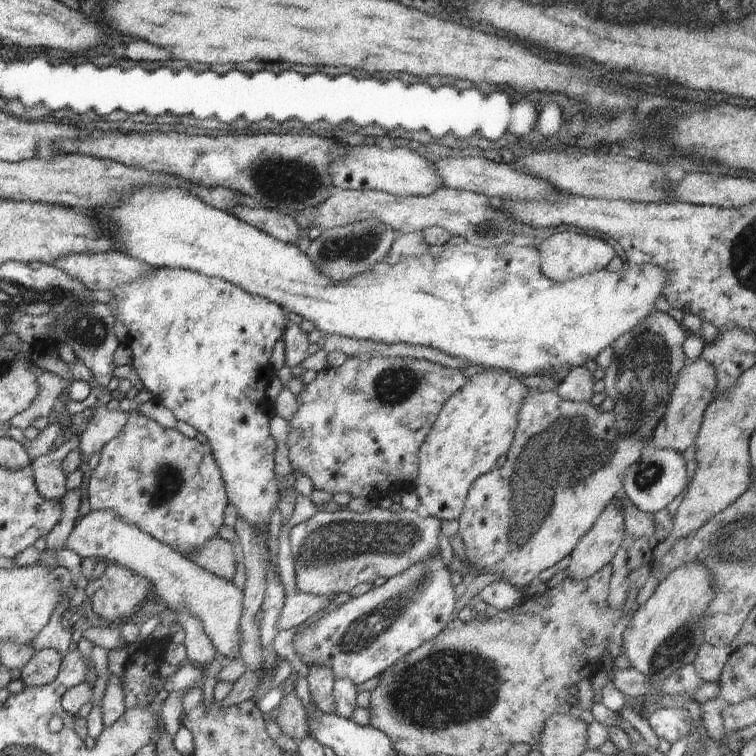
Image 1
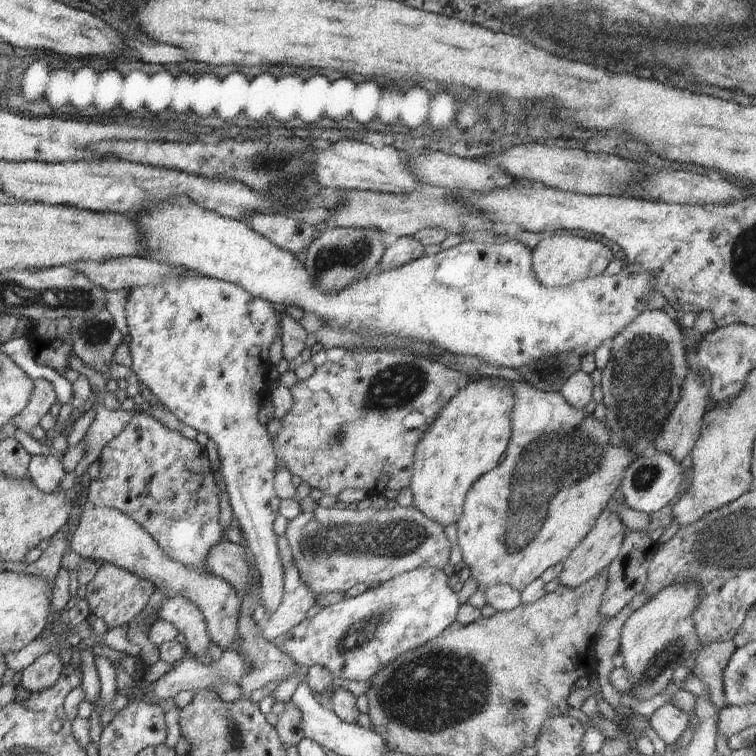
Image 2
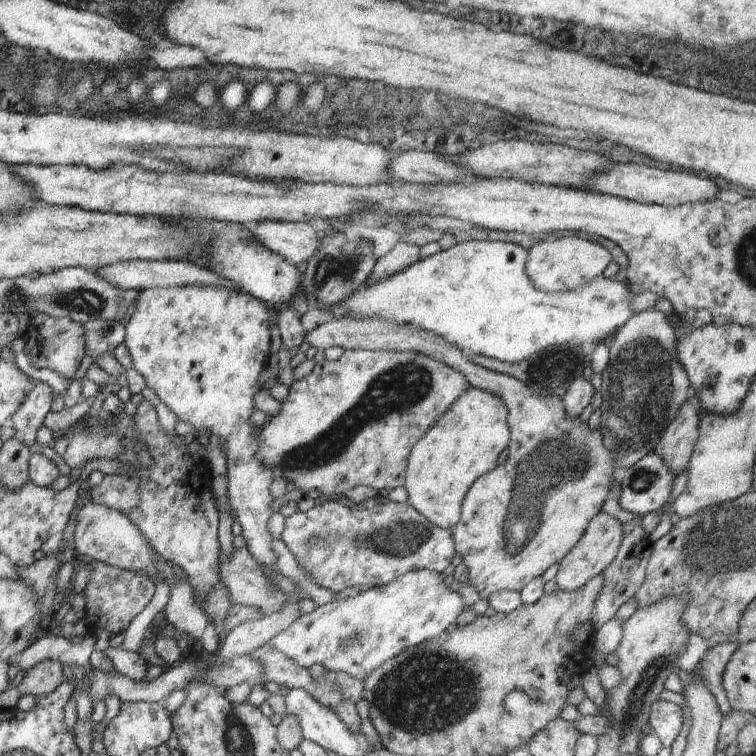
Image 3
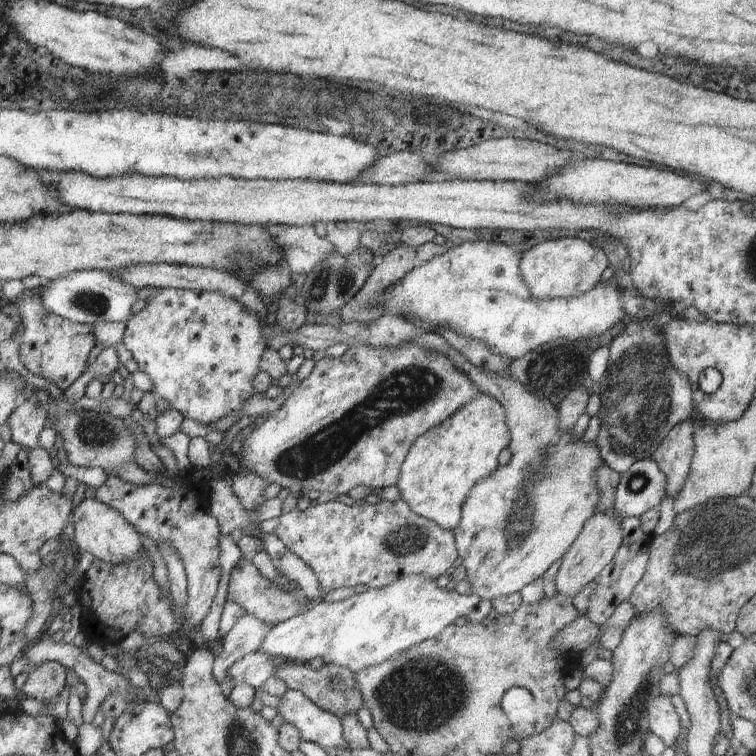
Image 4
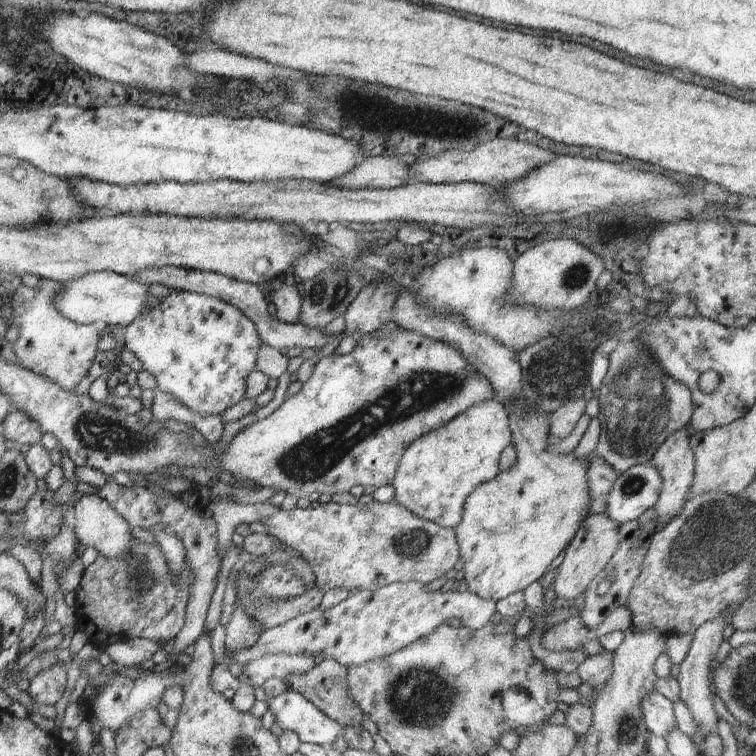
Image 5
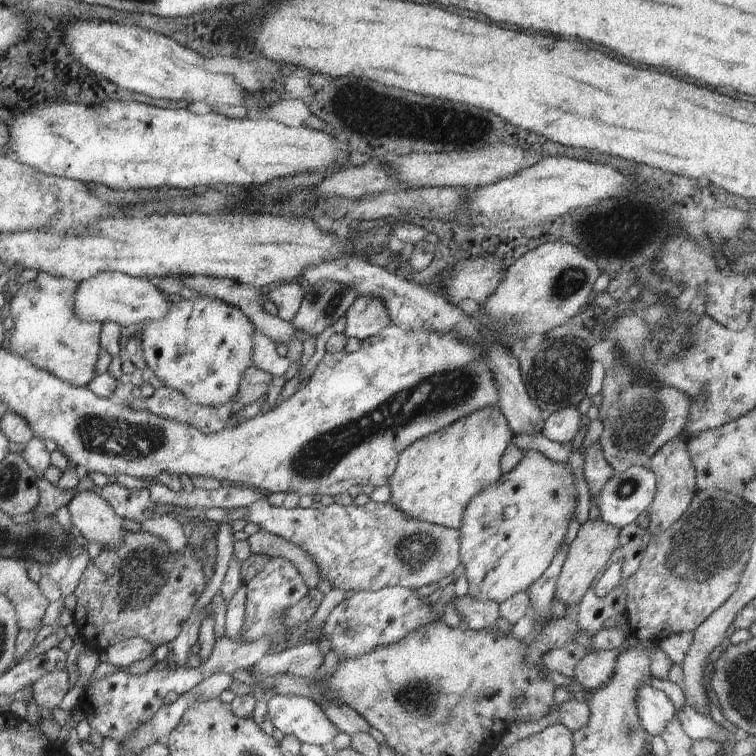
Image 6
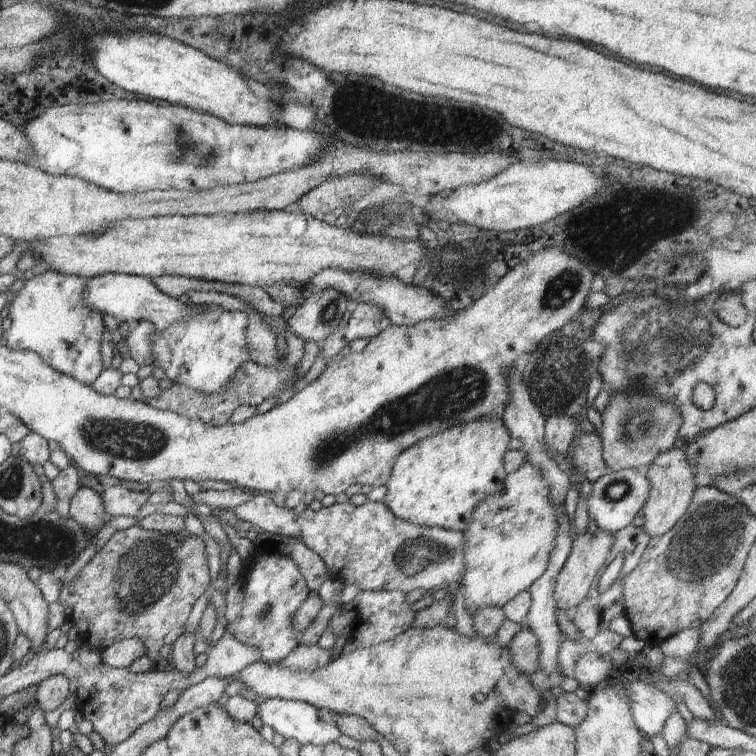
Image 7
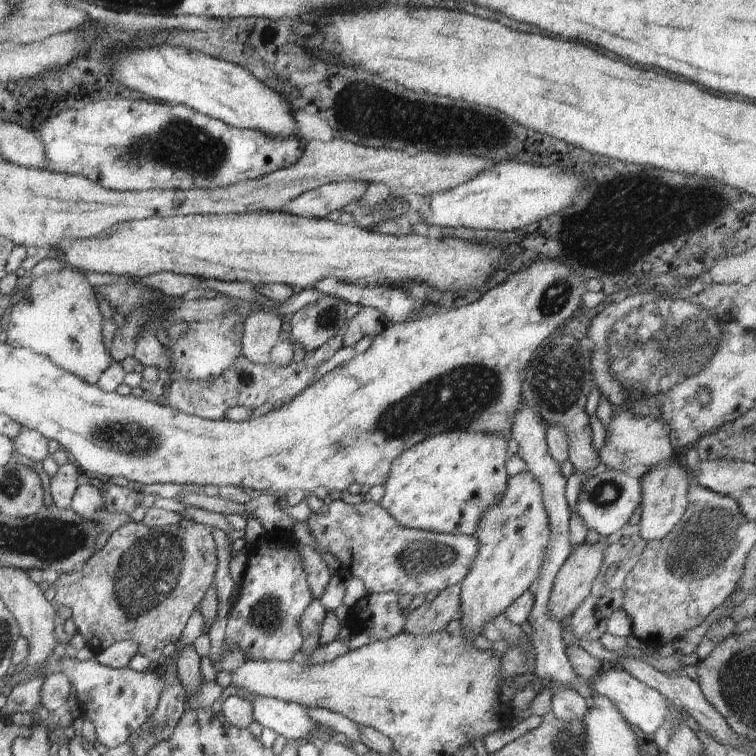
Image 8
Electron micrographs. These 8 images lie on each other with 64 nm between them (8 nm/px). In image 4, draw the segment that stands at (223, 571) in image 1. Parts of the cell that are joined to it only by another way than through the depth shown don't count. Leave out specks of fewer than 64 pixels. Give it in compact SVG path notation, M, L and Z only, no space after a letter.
M242 555L230 572L227 600L233 602L234 605L241 606L244 610L247 610L248 614L259 618L265 623L270 623L272 626L288 620L290 617L299 615L300 612L302 613L304 599L310 602L308 608L314 606L316 603L323 602L320 598L310 600L303 593L298 597L290 593L285 593L256 569L256 566L250 560L250 556Z

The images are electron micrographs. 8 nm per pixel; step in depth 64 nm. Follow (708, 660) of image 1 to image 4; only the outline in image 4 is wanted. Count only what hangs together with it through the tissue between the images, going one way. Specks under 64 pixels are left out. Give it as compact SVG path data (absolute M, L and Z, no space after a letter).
M718 643L714 649L714 656L712 657L711 667L709 668L709 683L712 694L720 709L720 731L730 735L731 740L733 735L732 724L734 724L734 718L737 716L730 710L717 677L720 674L721 668L724 668L724 665L728 662L733 650L729 643Z

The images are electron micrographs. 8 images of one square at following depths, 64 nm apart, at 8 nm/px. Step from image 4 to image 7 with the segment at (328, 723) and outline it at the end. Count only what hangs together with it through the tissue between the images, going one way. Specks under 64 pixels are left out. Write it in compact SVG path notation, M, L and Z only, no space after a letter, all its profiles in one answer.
M268 698L257 704L264 725L272 728L284 739L296 740L302 745L324 745L337 743L342 732L318 718L319 710L302 701Z

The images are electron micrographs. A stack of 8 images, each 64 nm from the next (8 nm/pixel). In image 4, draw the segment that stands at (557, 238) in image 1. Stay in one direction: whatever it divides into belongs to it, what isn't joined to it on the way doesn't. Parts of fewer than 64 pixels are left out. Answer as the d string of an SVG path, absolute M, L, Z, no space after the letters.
M580 238L546 240L522 253L519 271L535 299L572 298L581 295L598 283L602 272L608 268L606 254Z

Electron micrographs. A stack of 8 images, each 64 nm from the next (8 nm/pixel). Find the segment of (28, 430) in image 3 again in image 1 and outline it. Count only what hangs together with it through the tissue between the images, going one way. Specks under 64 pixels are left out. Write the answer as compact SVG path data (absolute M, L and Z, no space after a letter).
M43 371L40 374L37 380L39 391L36 398L24 412L18 413L9 420L12 427L24 430L39 416L48 419L48 416L54 411L60 413L67 411L64 396L67 394L70 382L50 371Z

